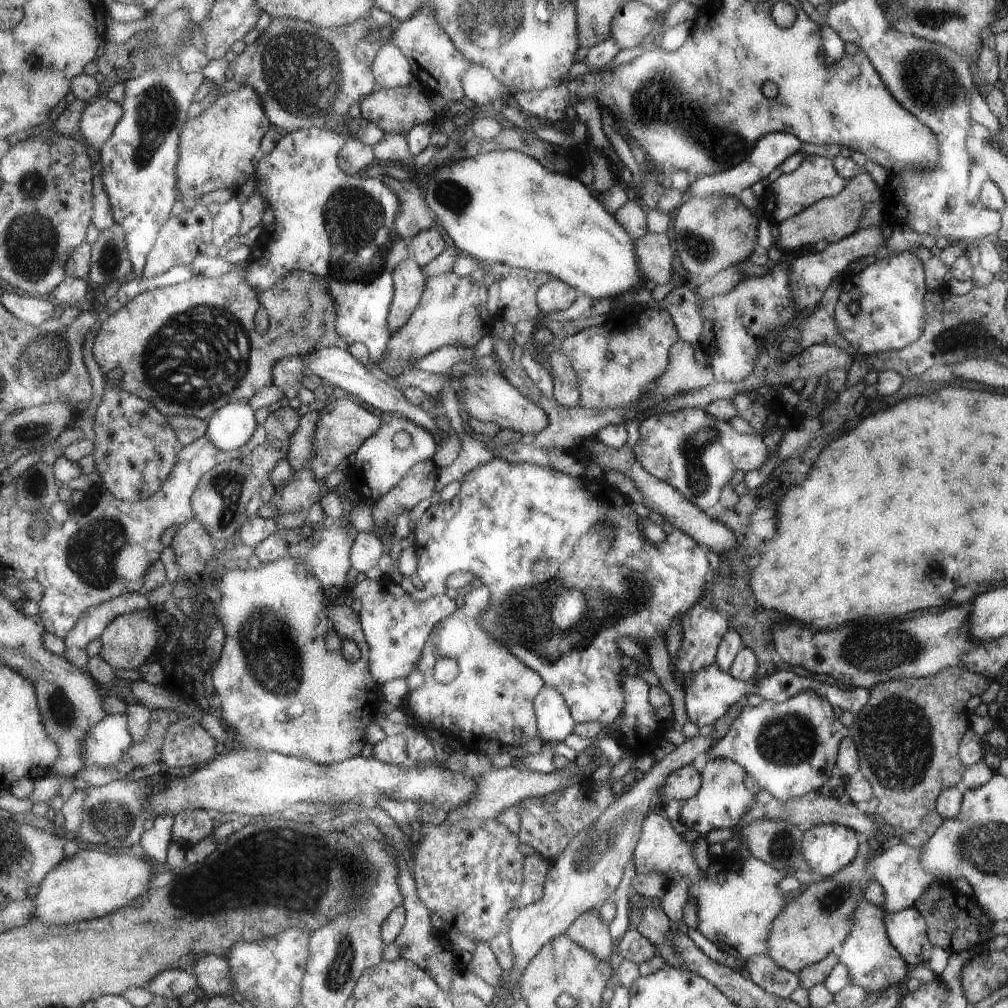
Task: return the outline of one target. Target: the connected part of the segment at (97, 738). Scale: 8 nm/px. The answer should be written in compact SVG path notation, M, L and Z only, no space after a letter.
M127 710L125 713L107 715L98 725L91 727L84 738L82 755L84 768L114 767L123 760L135 743L131 736Z

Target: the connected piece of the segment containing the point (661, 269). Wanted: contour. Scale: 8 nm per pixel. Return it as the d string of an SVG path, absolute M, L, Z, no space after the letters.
M648 232L635 242L638 264L651 284L664 284L671 278L671 246L667 235Z

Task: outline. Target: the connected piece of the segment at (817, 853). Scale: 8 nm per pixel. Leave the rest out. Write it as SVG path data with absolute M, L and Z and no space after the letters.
M837 823L812 824L802 831L800 853L814 879L830 877L856 855L855 833Z

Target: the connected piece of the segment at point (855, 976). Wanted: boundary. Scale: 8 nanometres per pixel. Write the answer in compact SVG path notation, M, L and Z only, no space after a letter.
M861 898L852 912L851 930L836 951L838 962L847 969L848 984L864 988L871 996L890 986L903 986L908 973L906 962L889 944L885 934L884 913Z

